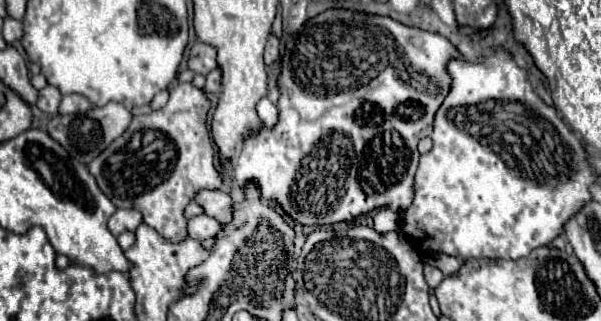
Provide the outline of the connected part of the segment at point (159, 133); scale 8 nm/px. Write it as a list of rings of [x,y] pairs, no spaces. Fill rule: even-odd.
[[[183,82],[171,86],[169,102],[161,110],[153,110],[147,116],[135,116],[129,128],[113,140],[87,168],[97,180],[101,192],[117,206],[117,208],[135,208],[143,214],[147,226],[151,226],[157,234],[161,234],[169,242],[183,242],[187,238],[187,218],[185,206],[195,200],[199,190],[217,190],[223,184],[221,172],[215,166],[215,154],[211,144],[211,134],[207,128],[207,114],[211,110],[211,102],[205,92],[193,82]]]

